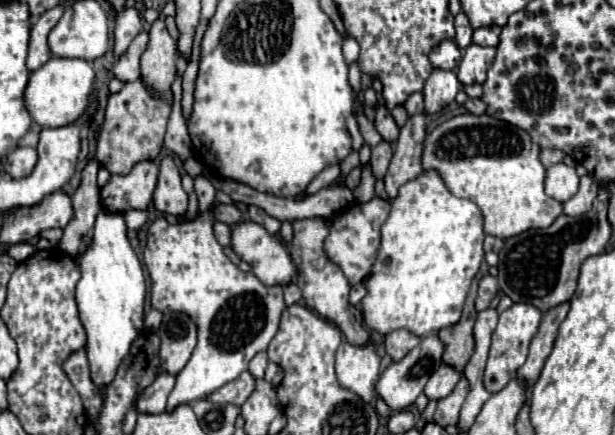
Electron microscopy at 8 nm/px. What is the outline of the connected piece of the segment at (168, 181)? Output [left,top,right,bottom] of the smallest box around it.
[152,156,188,216]

